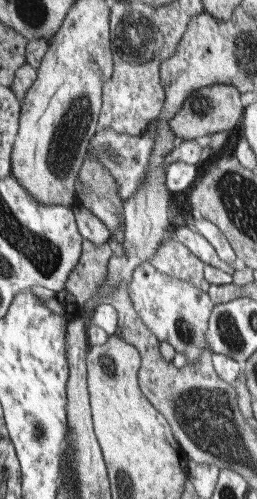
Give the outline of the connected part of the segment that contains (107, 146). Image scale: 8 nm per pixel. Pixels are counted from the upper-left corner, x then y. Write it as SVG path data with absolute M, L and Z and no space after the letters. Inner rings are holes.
M98 129L95 136L90 140L88 150L96 154L98 162L110 172L110 175L118 184L118 194L120 199L127 200L134 192L140 188L140 184L144 182L143 176L146 176L146 168L148 168L148 160L150 153L154 149L154 140L147 134L135 136L127 133L115 132L113 129Z

